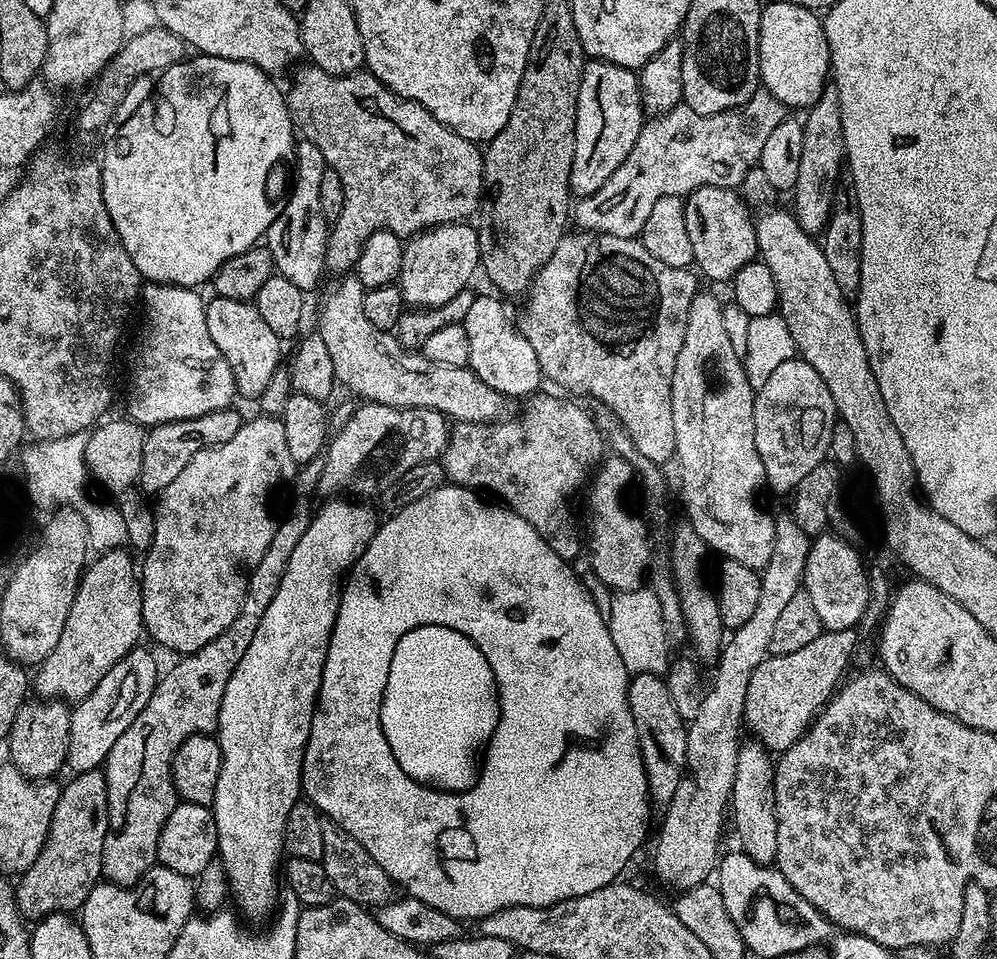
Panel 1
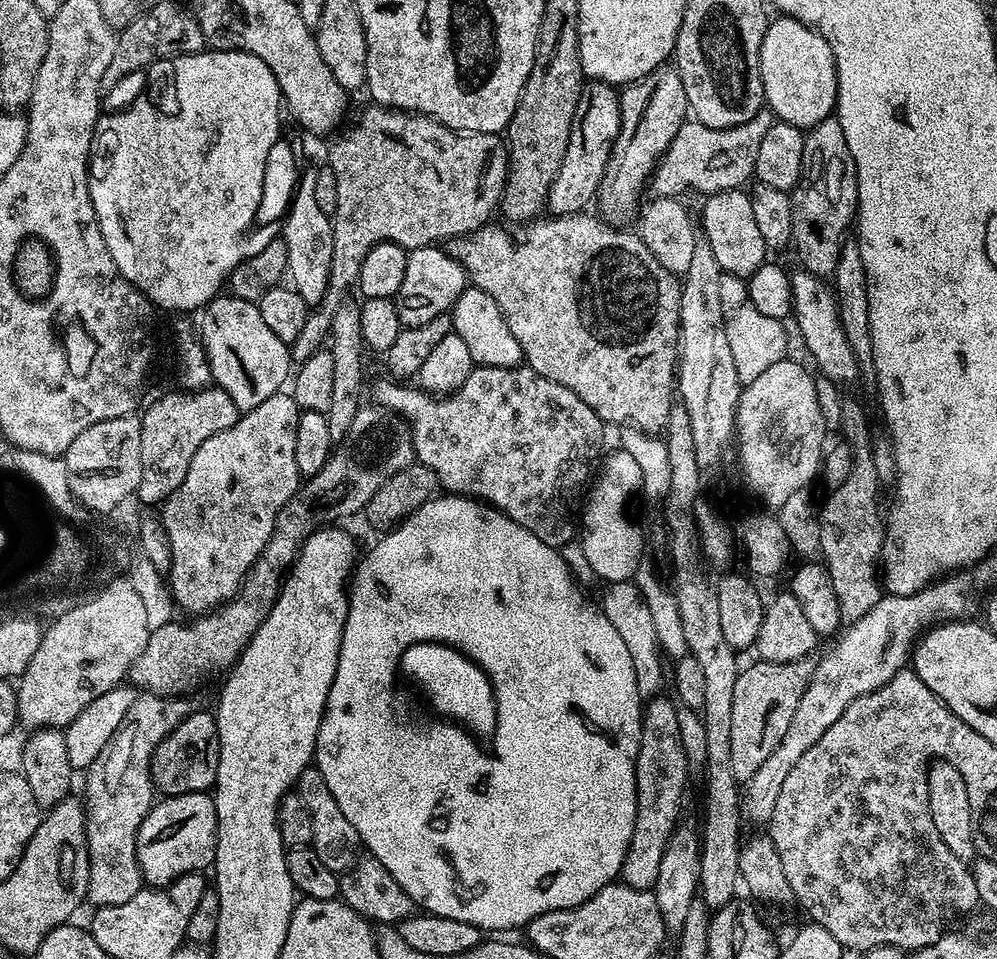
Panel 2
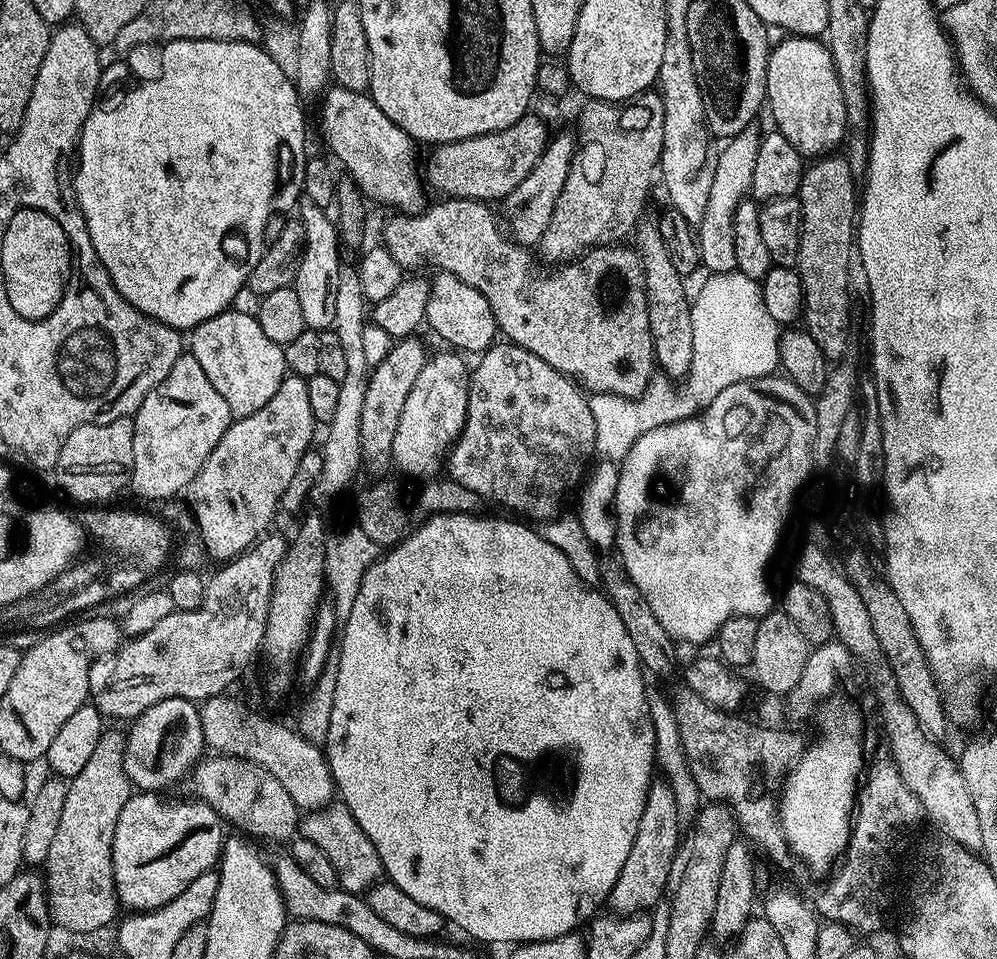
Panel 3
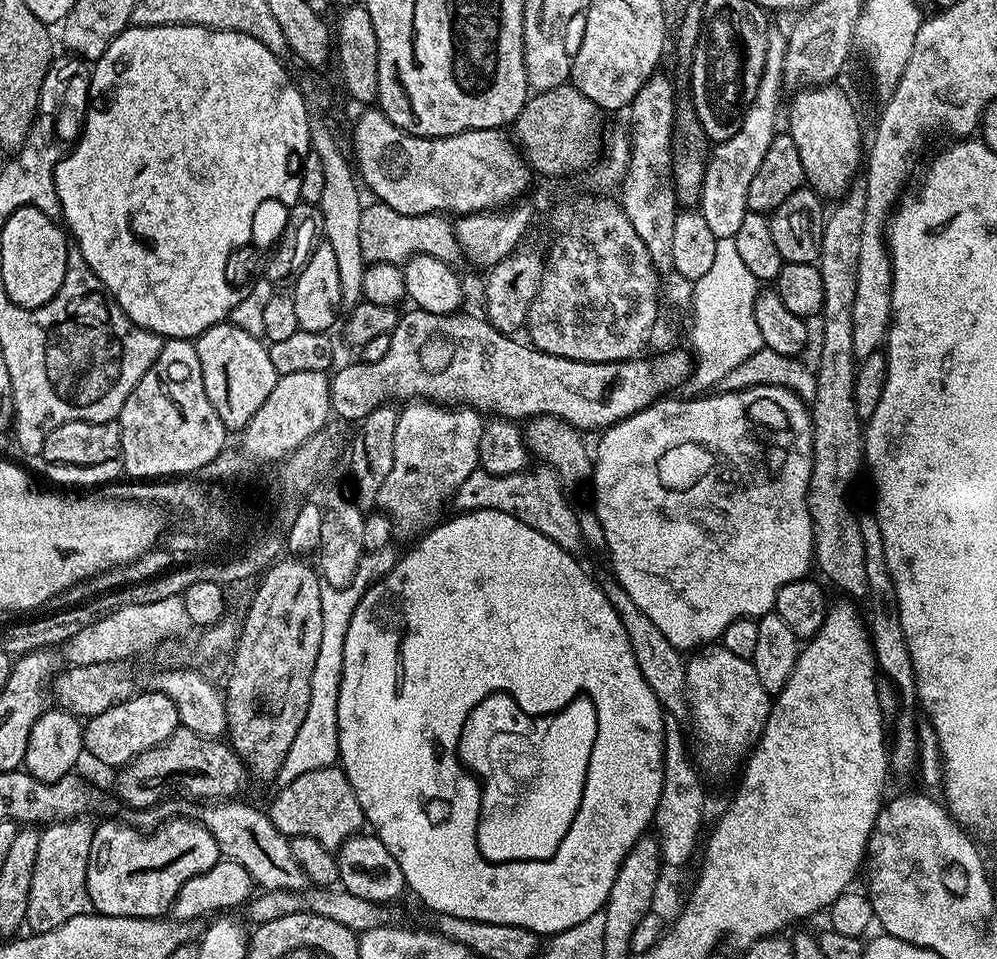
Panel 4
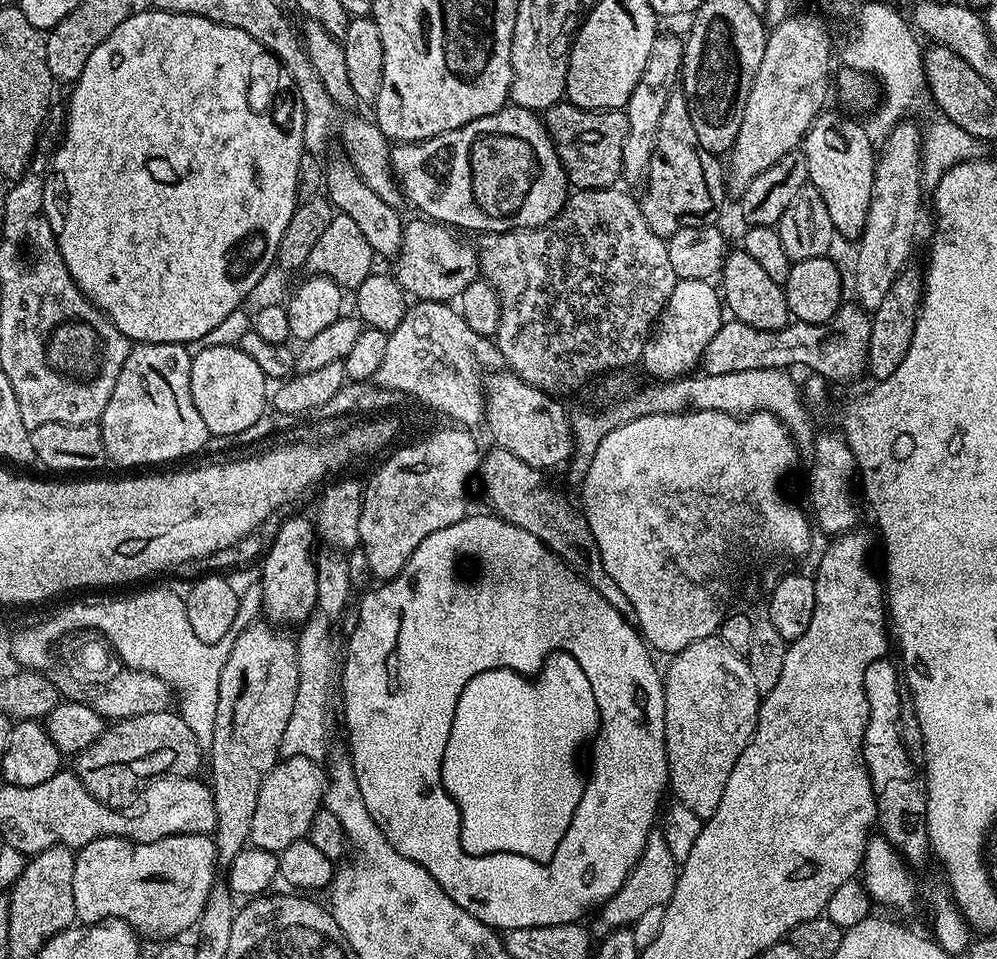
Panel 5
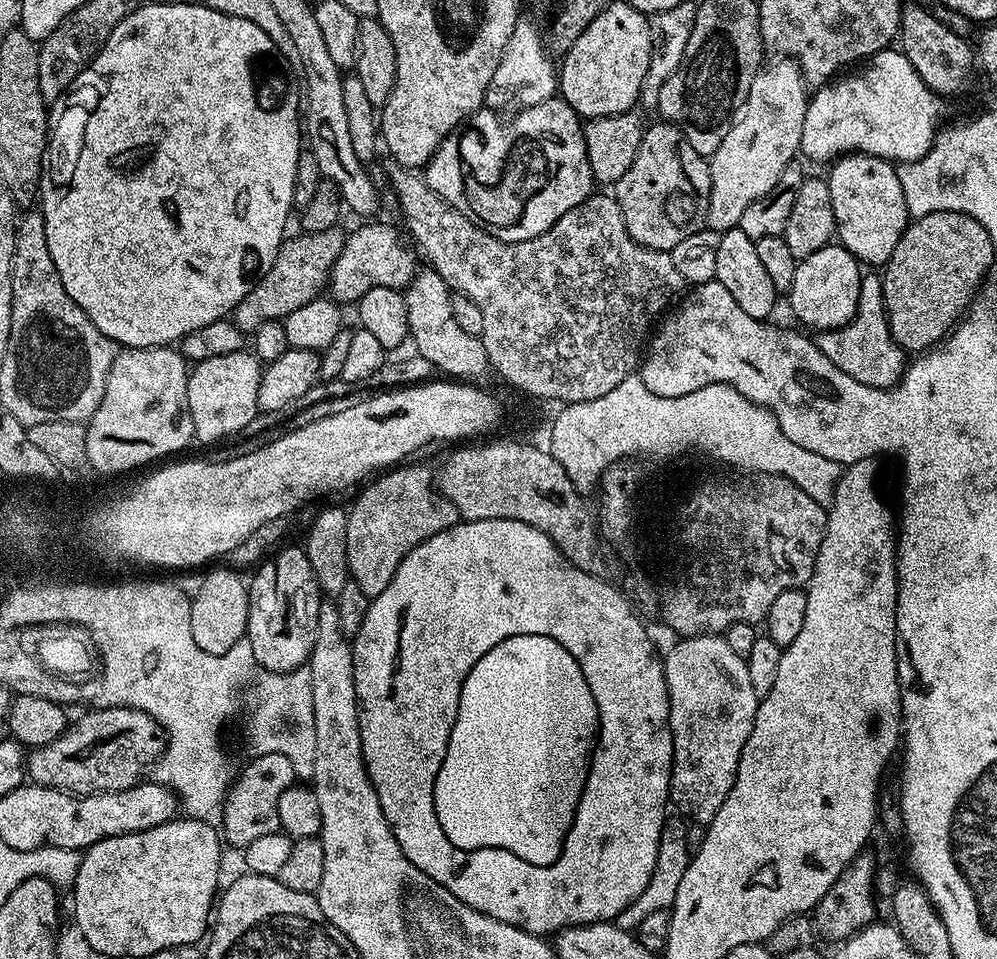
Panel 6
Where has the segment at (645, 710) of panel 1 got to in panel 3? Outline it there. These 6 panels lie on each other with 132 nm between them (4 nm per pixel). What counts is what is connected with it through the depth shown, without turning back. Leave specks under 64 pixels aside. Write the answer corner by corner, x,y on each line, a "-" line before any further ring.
653,779
642,806
642,818
638,818
638,834
634,834
634,846
630,846
622,874
618,874
618,882
614,882
607,898
607,903
612,904
613,913
644,912
655,908
665,899
670,864
682,844
680,827
682,821
678,806
674,803
674,790
670,790
667,779

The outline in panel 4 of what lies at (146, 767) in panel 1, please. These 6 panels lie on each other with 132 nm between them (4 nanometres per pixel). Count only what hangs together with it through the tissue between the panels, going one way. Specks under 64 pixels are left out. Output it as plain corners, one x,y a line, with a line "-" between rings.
88,818
61,820
49,824
40,833
38,858
34,861
34,876
30,881
30,904
26,906
26,924
32,932
45,932
70,922
75,916
93,911
86,890
86,866
90,862
90,842
93,821

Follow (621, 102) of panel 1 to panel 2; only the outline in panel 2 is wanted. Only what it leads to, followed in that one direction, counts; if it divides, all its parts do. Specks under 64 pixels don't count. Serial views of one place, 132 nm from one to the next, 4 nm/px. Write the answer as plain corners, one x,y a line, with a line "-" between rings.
592,80
585,83
582,94
578,98
578,110
570,130
570,142
564,155
562,166
550,186
547,211
553,217
574,216
585,211
588,203
593,203
600,190
600,183
608,169
608,159
612,157
612,148
620,133
620,98
617,89
610,84
603,84
600,80

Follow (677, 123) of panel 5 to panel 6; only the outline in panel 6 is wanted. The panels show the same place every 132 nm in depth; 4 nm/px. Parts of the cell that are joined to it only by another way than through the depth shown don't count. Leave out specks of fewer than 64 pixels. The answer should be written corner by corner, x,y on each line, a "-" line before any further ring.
655,123
645,127
638,154
630,170
618,178
614,195
630,238
647,248
671,252
689,231
688,219
696,212
696,192
710,190
710,170
708,160
686,142
686,134
678,126

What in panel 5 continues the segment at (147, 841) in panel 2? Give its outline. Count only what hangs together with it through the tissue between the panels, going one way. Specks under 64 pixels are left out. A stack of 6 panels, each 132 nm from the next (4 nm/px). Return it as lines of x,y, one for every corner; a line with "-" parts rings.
211,835
171,836
158,842
135,844
117,836
98,838
76,852
74,862
74,910
82,924
100,924
104,920
125,920
141,937
176,938
195,925
206,906
212,884
218,879
216,841

